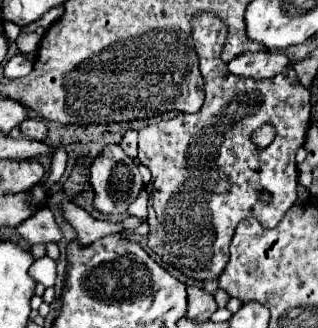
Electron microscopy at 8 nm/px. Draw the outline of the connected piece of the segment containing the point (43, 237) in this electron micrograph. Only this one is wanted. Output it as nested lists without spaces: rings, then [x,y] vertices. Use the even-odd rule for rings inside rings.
[[[41,210],[23,224],[17,226],[17,232],[29,242],[29,244],[47,244],[47,242],[59,242],[63,238],[59,224],[55,222],[55,216],[51,210]]]

